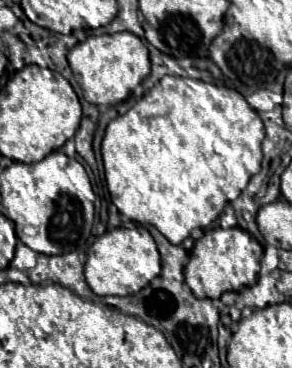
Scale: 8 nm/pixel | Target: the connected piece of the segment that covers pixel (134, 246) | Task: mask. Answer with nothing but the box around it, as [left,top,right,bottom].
[85,227,161,295]

